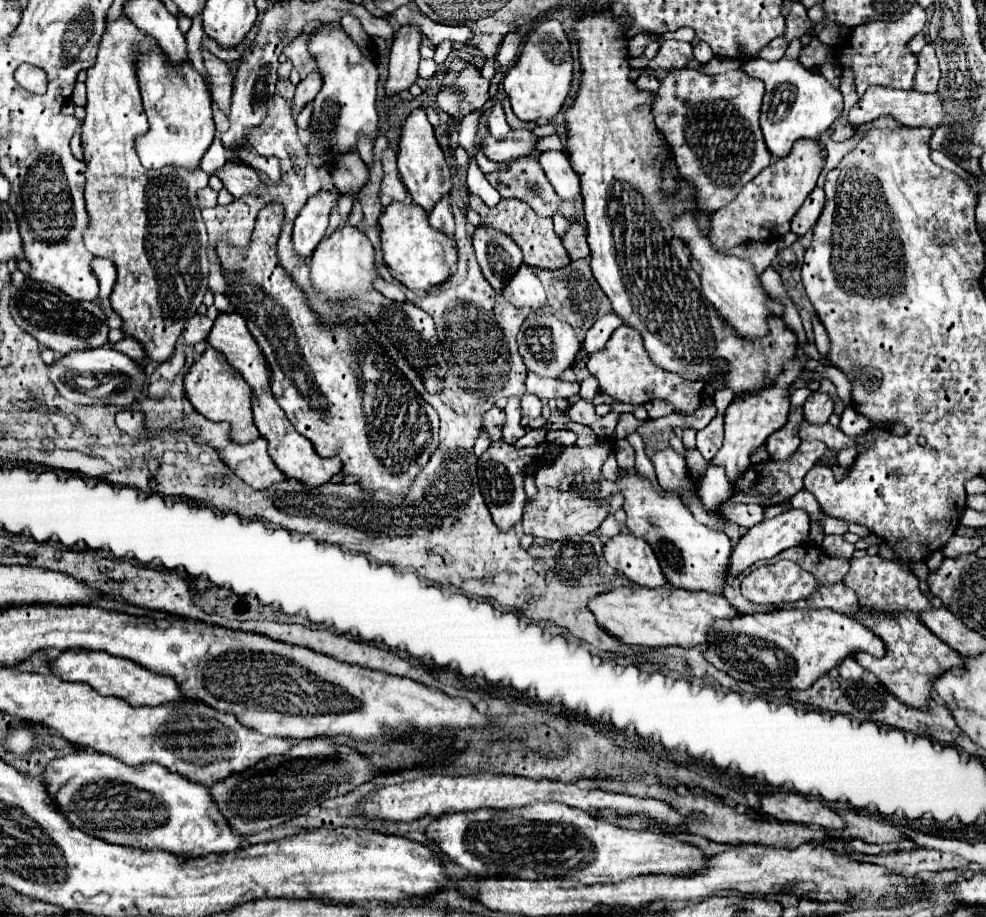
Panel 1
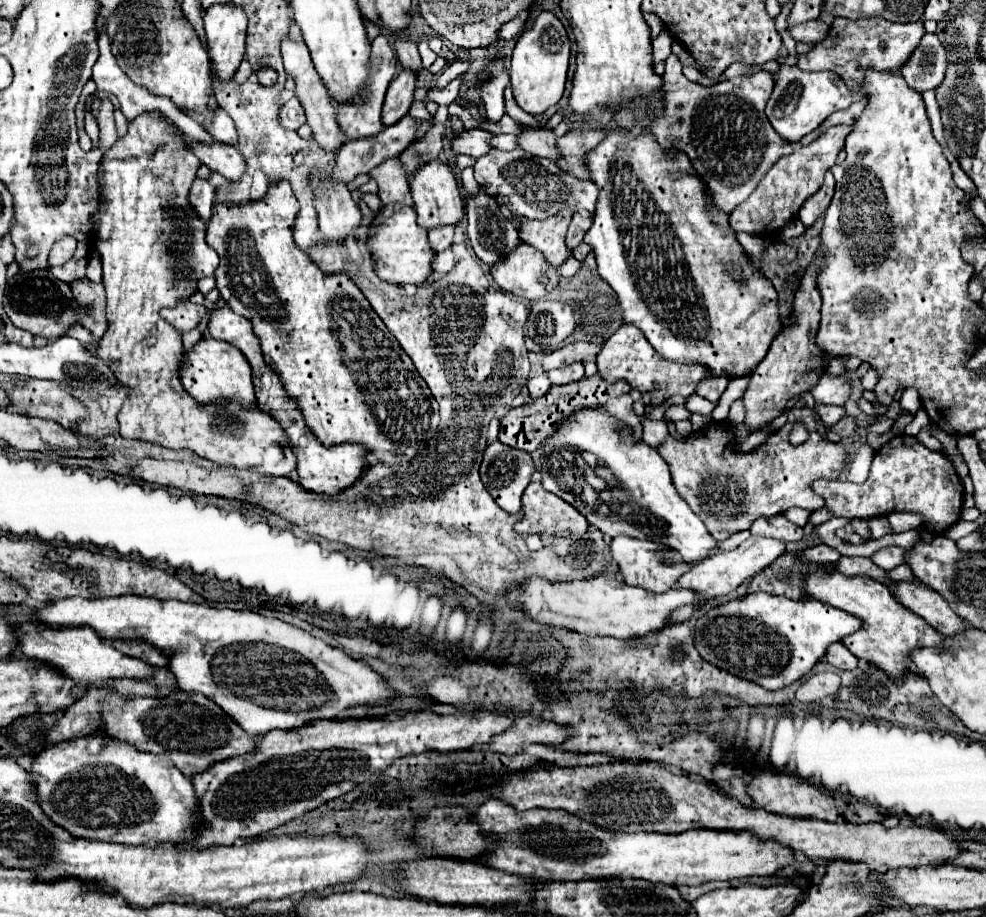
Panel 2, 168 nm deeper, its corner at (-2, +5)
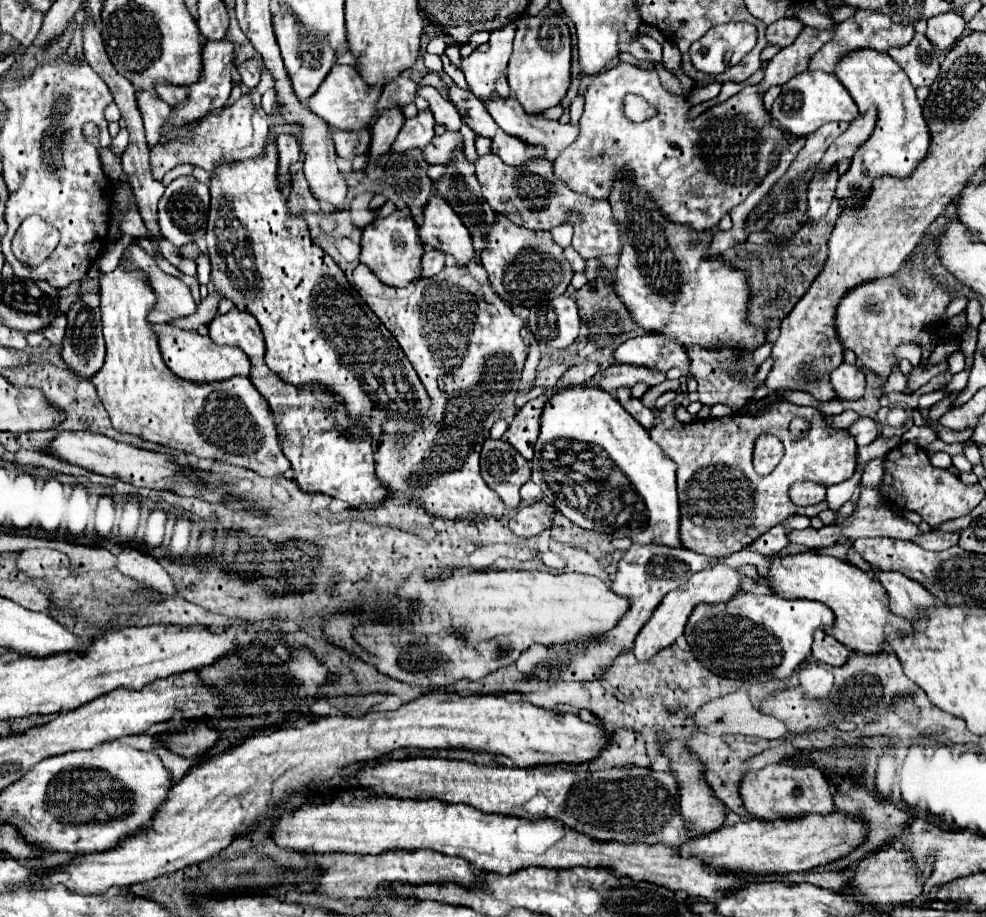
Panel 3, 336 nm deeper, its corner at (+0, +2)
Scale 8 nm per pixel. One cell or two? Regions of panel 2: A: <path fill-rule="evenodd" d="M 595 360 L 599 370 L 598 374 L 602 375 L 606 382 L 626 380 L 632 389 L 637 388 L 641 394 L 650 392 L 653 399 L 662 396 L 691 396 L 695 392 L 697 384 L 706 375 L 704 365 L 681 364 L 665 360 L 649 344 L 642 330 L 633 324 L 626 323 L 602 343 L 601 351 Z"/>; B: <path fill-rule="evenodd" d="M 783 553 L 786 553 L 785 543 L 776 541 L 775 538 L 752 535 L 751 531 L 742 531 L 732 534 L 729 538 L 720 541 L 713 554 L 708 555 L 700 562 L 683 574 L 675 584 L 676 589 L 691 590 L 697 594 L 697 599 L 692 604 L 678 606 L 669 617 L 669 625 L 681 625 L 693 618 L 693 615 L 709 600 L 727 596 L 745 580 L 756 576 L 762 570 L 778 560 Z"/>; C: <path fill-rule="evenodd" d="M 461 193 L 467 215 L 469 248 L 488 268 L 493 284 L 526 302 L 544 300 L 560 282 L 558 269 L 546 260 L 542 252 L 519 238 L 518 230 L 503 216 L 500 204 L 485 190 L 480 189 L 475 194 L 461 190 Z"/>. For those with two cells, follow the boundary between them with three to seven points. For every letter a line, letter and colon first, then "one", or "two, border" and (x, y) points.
A: one
B: two, border (751, 534), (735, 549), (715, 552)
C: two, border (520, 239), (512, 249), (489, 268)

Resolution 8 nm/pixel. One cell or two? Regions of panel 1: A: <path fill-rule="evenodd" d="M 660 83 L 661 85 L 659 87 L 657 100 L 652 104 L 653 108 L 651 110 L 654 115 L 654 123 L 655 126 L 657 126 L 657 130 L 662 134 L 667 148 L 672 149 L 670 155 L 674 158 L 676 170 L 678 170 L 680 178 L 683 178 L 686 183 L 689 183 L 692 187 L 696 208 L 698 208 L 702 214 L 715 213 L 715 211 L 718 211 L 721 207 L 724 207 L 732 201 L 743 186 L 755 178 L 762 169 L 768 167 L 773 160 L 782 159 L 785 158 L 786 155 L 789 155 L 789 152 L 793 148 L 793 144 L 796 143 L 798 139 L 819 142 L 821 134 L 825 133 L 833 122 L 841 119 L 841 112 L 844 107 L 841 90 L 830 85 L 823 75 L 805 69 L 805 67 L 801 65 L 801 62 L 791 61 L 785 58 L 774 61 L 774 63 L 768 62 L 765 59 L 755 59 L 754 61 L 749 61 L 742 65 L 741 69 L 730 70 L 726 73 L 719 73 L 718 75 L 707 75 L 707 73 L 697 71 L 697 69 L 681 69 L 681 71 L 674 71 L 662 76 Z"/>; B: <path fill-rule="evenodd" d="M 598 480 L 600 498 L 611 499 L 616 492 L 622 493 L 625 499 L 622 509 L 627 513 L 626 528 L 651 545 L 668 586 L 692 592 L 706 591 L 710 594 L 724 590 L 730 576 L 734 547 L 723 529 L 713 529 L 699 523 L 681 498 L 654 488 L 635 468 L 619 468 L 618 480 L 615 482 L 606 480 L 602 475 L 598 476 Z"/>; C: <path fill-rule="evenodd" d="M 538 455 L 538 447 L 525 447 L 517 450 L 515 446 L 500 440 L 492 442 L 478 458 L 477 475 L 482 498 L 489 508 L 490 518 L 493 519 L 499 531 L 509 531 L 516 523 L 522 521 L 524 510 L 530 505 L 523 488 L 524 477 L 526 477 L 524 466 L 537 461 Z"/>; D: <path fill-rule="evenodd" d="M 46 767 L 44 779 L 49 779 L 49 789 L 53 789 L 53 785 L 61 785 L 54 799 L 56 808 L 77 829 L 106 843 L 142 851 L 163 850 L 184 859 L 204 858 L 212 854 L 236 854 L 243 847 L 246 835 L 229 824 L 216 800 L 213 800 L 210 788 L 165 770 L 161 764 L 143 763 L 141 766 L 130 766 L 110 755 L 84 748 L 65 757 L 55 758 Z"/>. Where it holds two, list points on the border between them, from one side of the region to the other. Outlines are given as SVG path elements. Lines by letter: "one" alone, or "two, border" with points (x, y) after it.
A: two, border (741, 69), (763, 83), (764, 92), (759, 110), (759, 128), (764, 145), (773, 159)
B: one
C: one
D: one

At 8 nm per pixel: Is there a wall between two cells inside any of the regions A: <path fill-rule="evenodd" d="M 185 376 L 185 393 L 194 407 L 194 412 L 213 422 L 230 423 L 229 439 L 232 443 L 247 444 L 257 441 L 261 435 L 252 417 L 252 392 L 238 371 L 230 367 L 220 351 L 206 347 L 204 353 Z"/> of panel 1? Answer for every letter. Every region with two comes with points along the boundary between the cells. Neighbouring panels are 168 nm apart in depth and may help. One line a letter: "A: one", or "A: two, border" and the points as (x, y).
A: one

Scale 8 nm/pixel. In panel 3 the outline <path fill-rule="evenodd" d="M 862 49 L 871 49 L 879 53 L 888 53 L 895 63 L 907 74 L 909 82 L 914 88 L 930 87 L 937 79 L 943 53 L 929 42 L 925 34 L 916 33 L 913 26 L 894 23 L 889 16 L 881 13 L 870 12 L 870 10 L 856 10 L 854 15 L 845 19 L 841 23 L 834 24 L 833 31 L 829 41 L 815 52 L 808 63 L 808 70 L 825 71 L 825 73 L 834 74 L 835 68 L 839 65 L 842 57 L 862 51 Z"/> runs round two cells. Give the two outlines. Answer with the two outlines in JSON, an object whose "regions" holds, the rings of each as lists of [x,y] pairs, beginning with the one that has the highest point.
{"regions":[[[[856,10],[854,15],[845,19],[845,21],[834,24],[829,41],[811,57],[808,63],[808,70],[821,70],[825,71],[825,73],[834,74],[841,58],[849,55],[849,53],[862,51],[862,49],[888,53],[888,49],[904,47],[904,45],[913,40],[915,35],[916,32],[913,26],[894,23],[889,16],[881,13],[870,12],[870,10]]],[[[916,33],[904,47],[888,49],[888,54],[907,74],[914,88],[930,87],[937,79],[943,60],[943,53],[921,33]]]]}

